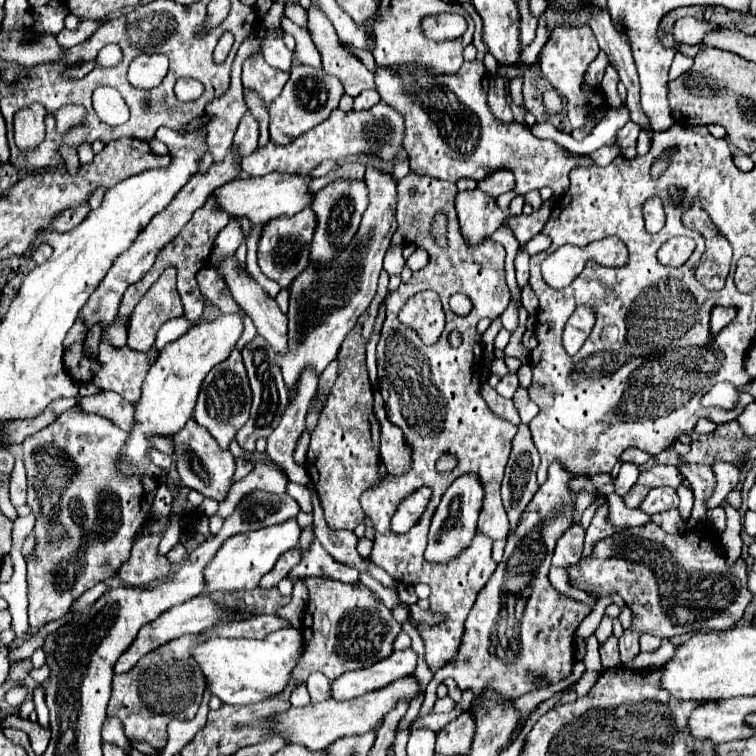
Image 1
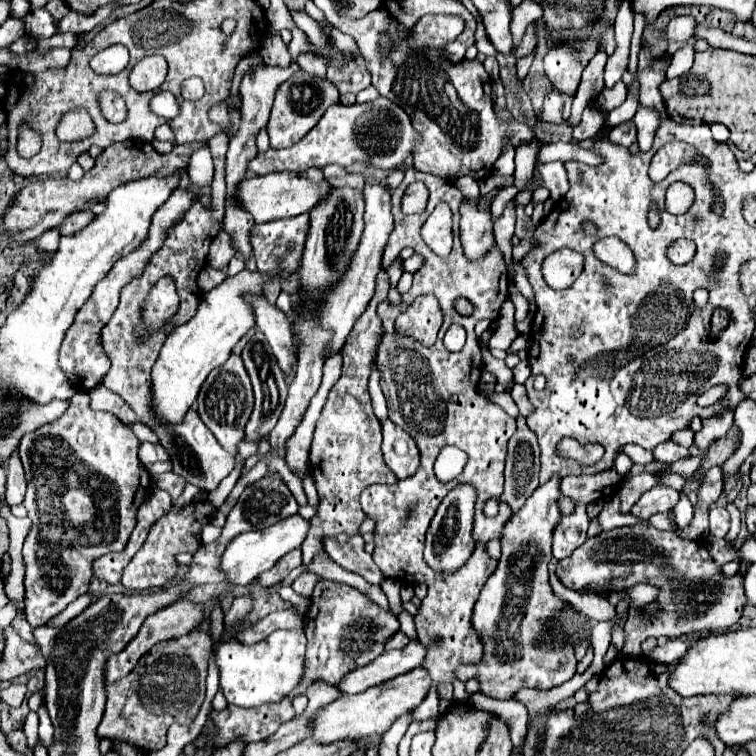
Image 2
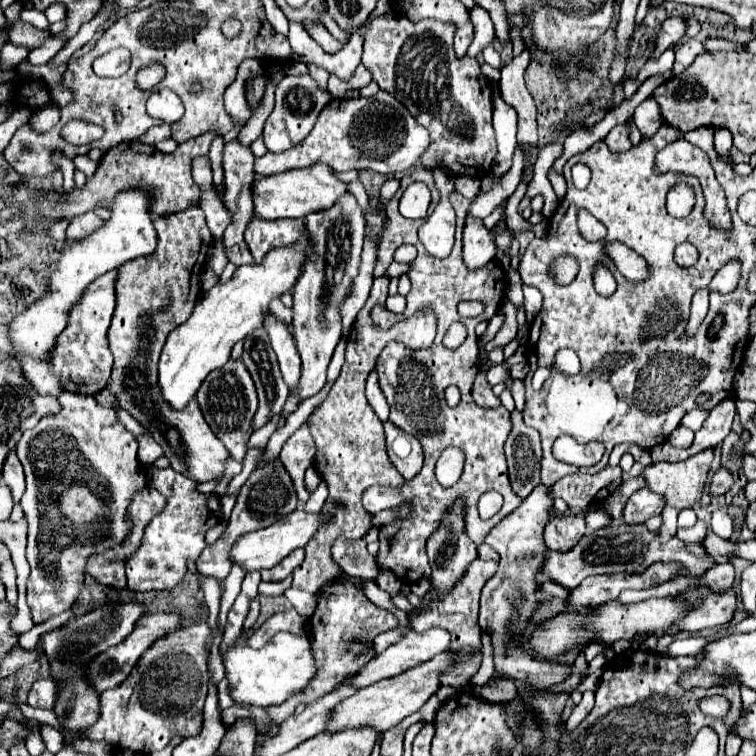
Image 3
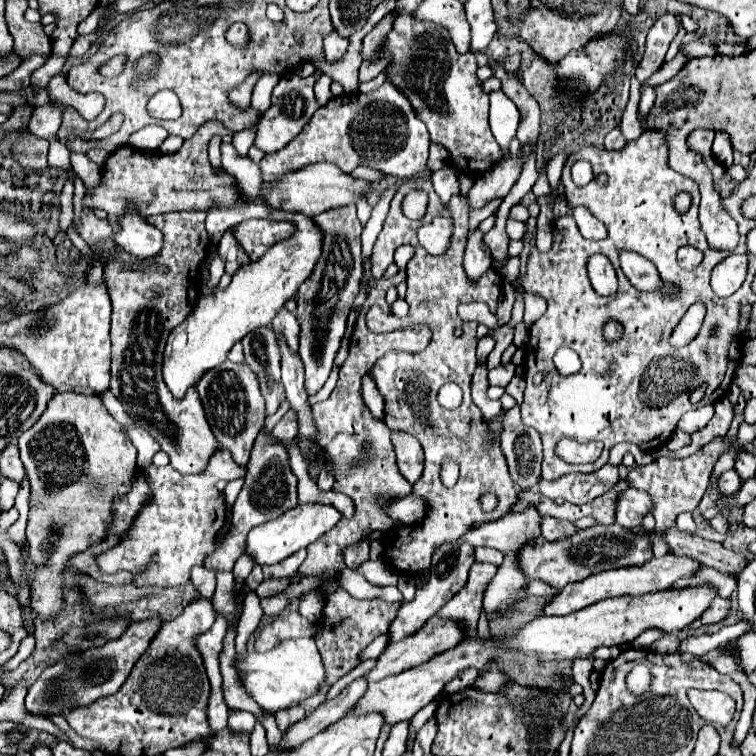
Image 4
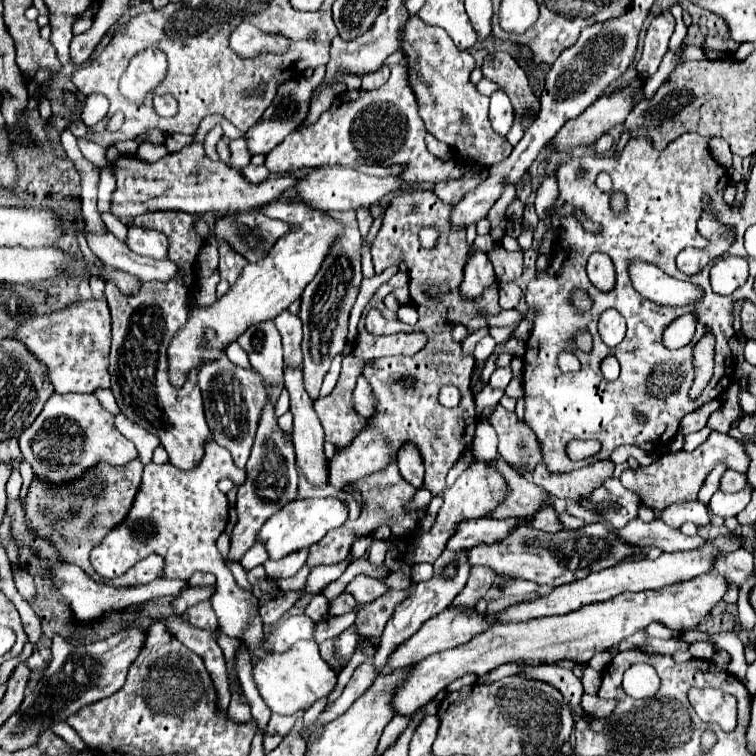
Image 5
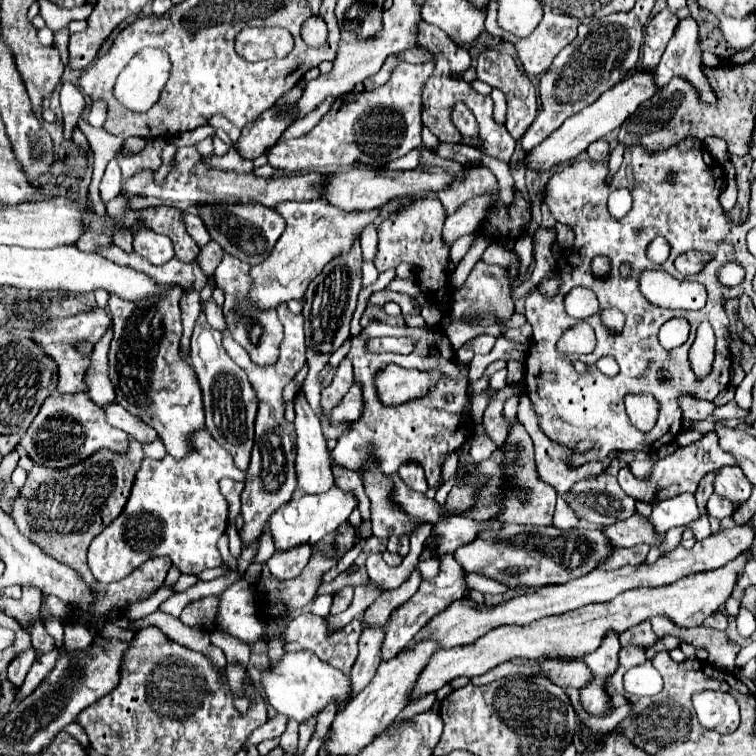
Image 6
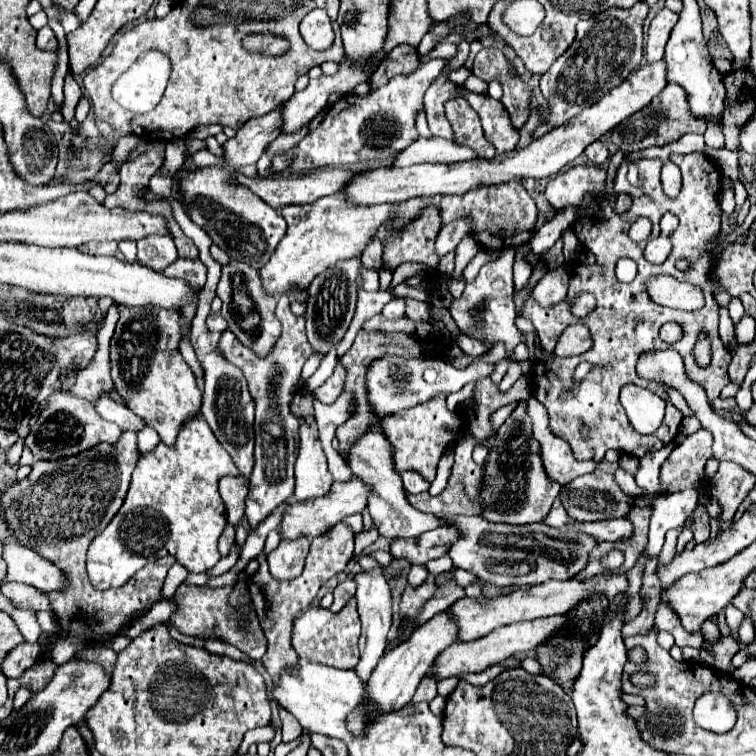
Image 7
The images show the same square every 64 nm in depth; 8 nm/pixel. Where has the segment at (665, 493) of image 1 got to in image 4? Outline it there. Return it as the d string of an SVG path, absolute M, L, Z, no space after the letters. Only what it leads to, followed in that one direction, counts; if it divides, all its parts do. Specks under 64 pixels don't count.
M630 488L622 498L618 498L618 510L616 510L616 524L626 528L638 528L642 526L642 520L646 514L652 512L652 498L650 494Z

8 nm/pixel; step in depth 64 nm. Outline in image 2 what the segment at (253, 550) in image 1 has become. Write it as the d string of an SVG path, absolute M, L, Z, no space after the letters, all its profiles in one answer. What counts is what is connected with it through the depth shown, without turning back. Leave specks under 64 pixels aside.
M298 514L294 518L286 518L274 526L268 526L264 530L256 530L256 532L246 532L246 534L238 534L236 538L230 540L230 544L226 546L222 558L220 558L220 570L224 572L224 578L230 586L250 586L256 582L256 578L264 572L270 570L286 552L300 548L302 540L306 538L308 532L308 520L300 518Z

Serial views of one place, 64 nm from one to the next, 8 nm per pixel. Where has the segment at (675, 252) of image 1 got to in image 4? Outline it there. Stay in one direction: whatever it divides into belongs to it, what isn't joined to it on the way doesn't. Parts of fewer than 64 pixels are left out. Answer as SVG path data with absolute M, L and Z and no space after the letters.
M682 246L682 248L678 250L678 264L680 264L684 270L694 270L700 262L702 262L702 252L700 252L698 248Z

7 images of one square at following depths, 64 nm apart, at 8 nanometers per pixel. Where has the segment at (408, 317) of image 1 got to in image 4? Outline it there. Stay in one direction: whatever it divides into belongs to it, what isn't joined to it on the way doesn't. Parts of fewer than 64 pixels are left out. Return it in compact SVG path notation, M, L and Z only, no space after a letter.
M400 270L392 278L380 278L374 282L368 298L366 298L366 306L362 306L358 320L356 320L356 328L352 332L350 338L350 350L348 350L348 358L340 368L340 378L338 384L334 388L334 392L330 394L330 398L326 402L314 404L312 406L312 418L314 418L314 426L318 430L316 434L316 442L318 446L326 452L326 470L334 476L334 492L342 492L346 496L352 498L354 502L354 518L340 518L338 524L328 530L322 538L318 538L312 546L308 546L308 556L302 562L302 566L298 568L296 576L302 578L322 578L322 582L332 580L330 574L340 574L346 566L342 562L340 552L350 546L356 544L360 540L366 540L368 534L380 530L386 532L394 526L402 526L400 522L394 522L392 518L386 516L386 504L376 506L374 498L376 496L392 496L392 502L398 498L404 498L410 494L410 482L398 472L396 466L396 458L394 458L394 450L390 444L390 430L388 426L374 418L370 414L370 410L366 408L364 400L362 400L362 376L370 372L370 368L374 366L374 362L386 354L388 350L406 350L406 352L420 352L424 350L430 340L432 340L432 330L426 324L411 324L406 328L394 330L394 332L386 332L386 334L374 334L368 330L366 326L366 312L373 305L380 306L383 311L390 313L390 308L384 304L388 288L397 286L400 282L406 280L406 270Z

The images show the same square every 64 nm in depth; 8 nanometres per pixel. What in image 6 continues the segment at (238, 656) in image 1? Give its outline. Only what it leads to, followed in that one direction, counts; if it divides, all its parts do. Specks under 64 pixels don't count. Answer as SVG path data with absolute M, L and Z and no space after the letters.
M310 650L288 652L274 666L272 664L266 666L262 670L260 686L262 686L262 694L266 702L278 714L286 714L294 718L296 722L304 722L306 718L318 716L328 700L336 700L340 704L350 698L350 678L344 672L322 662Z

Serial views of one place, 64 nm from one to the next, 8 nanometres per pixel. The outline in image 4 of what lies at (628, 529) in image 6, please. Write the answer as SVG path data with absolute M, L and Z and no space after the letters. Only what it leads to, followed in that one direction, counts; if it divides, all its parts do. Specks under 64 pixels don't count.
M678 528L670 530L670 534L666 534L666 542L674 554L690 556L690 558L698 560L702 566L730 572L734 576L740 574L746 566L746 560L740 554L726 550L720 542L712 542L712 540L704 540L700 536L684 534Z

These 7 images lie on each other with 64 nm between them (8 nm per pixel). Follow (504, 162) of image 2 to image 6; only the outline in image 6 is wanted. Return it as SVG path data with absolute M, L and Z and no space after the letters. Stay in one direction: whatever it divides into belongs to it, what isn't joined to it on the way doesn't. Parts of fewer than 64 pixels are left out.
M492 90L492 100L494 100L494 122L496 124L506 124L506 96L500 90Z

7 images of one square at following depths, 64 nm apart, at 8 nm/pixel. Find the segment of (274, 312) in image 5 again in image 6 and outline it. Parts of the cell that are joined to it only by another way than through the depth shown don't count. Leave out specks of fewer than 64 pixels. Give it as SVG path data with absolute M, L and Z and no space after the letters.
M324 200L312 202L282 202L274 206L274 210L286 220L286 230L276 242L272 254L250 268L252 288L246 296L246 306L236 306L234 312L238 316L250 314L252 308L258 312L276 310L280 304L288 304L290 300L300 300L306 292L306 286L322 272L330 258L344 254L350 250L350 242L360 236L362 228L378 216L378 210L370 212L344 212L336 206L330 206Z

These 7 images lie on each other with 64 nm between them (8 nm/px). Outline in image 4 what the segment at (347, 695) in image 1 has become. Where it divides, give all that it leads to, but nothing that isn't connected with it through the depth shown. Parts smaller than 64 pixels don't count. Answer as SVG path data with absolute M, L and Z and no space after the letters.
M430 618L430 622L426 622L426 626L422 626L418 632L414 632L412 636L406 636L402 642L392 642L376 660L376 666L366 674L368 682L378 682L386 676L394 676L400 674L408 668L420 666L422 662L428 662L434 654L442 654L450 648L454 648L458 642L462 642L462 626L458 626L458 622L446 622L440 618Z

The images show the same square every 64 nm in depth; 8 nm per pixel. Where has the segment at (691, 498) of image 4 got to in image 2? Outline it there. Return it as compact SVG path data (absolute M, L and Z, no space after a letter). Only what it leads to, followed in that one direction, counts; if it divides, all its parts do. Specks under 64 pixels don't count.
M684 458L684 460L678 460L674 462L670 468L666 470L674 470L678 474L682 474L684 478L690 478L694 472L698 472L702 466L702 458Z

